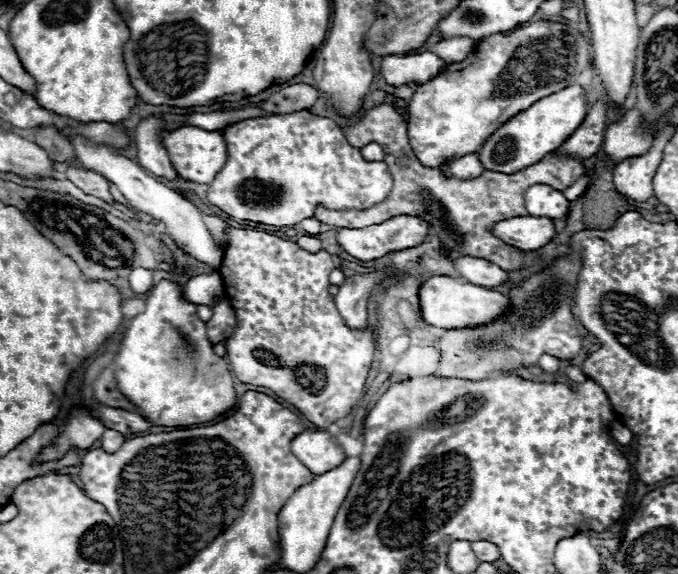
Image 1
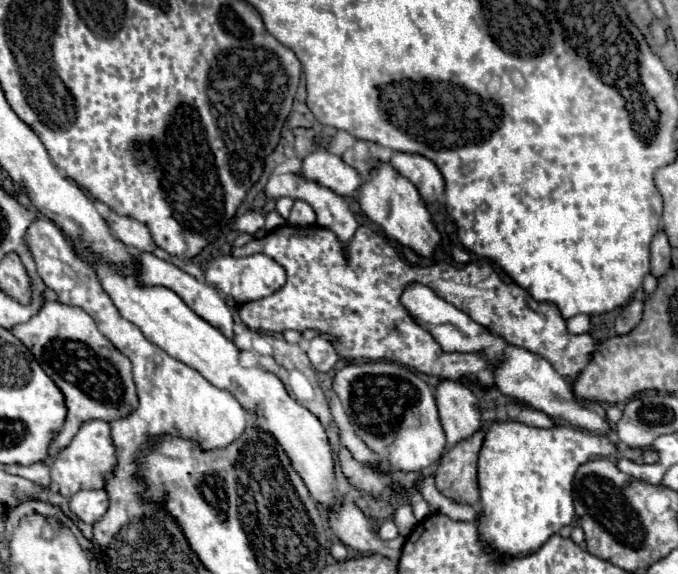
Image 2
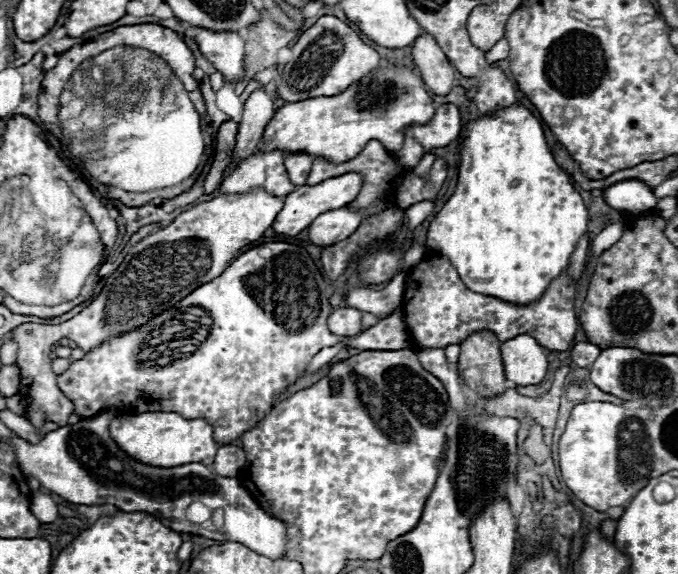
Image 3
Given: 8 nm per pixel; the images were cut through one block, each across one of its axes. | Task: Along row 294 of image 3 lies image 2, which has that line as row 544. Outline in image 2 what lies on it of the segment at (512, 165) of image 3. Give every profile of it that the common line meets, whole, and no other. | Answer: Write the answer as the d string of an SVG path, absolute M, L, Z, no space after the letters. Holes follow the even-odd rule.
M494 420L488 428L486 428L486 434L484 434L484 442L482 442L482 450L480 450L480 460L478 460L478 482L480 482L480 506L484 510L484 514L480 516L480 540L486 544L488 550L492 552L498 552L498 554L506 554L506 556L526 556L528 552L534 552L536 548L540 548L540 544L544 544L552 534L556 534L562 526L568 526L572 524L574 520L574 504L572 504L572 478L578 470L580 464L588 462L592 456L628 456L636 462L656 462L658 460L658 454L656 452L644 452L644 450L636 450L636 448L628 448L628 446L622 446L622 450L618 448L618 444L614 444L610 438L606 436L590 436L588 432L582 432L582 430L574 430L572 426L556 426L554 430L552 428L534 428L534 426L526 426L522 422L516 422L516 420Z

